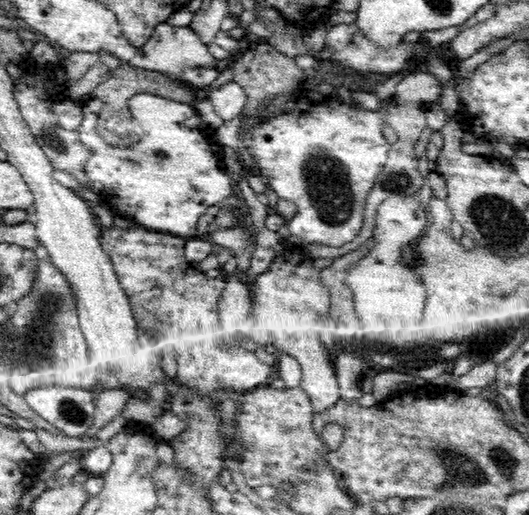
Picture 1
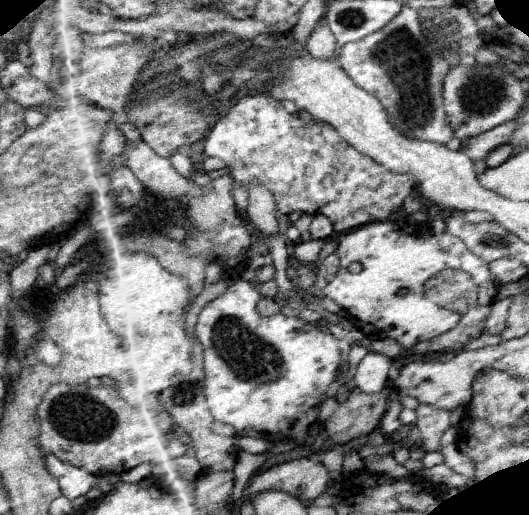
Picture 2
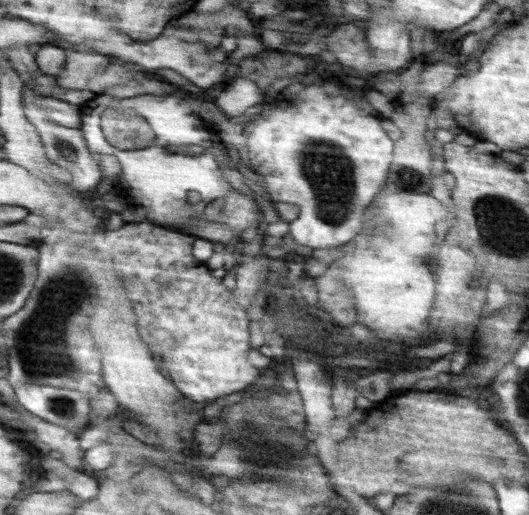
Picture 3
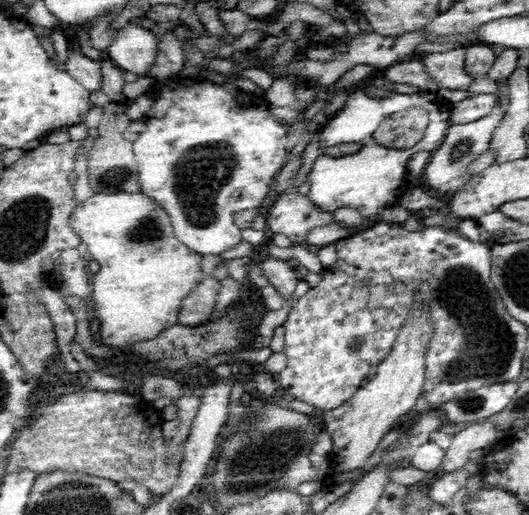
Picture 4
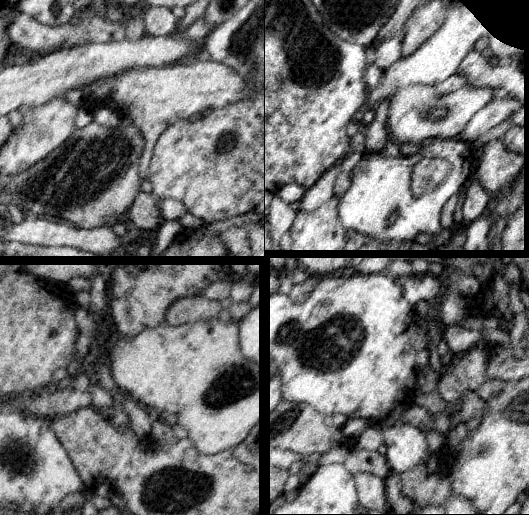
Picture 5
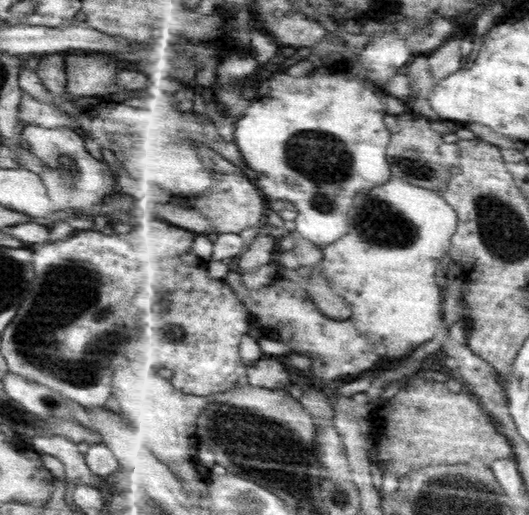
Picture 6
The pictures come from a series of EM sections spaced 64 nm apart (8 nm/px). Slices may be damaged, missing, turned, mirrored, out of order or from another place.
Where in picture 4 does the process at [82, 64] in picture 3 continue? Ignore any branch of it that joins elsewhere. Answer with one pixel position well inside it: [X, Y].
[448, 70]

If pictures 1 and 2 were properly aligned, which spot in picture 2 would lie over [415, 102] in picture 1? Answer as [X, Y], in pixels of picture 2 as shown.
[214, 468]

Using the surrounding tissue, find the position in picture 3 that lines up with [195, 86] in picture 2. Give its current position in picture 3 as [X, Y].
[233, 435]

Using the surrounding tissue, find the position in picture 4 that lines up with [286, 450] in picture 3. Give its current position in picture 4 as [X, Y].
[240, 455]

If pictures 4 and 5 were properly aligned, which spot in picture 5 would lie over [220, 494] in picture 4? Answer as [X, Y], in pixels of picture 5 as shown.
[26, 197]

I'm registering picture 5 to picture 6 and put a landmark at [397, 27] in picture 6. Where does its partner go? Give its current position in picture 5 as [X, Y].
[422, 467]

